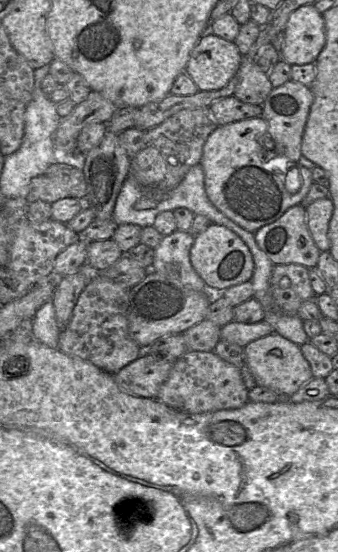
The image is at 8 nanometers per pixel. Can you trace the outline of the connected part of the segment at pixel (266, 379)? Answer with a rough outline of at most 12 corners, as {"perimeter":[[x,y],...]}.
{"perimeter":[[271,333],[244,347],[256,384],[292,396],[313,378],[300,346]]}

